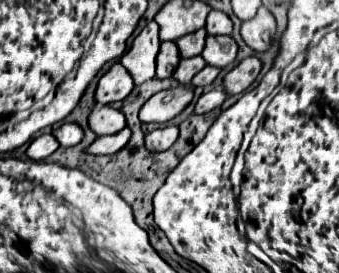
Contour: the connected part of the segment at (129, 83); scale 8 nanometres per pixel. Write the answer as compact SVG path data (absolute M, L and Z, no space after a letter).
M117 62L109 68L107 74L101 76L99 84L97 84L97 92L95 92L95 100L99 104L111 104L117 100L123 100L131 90L133 90L133 78L129 76L129 72Z

